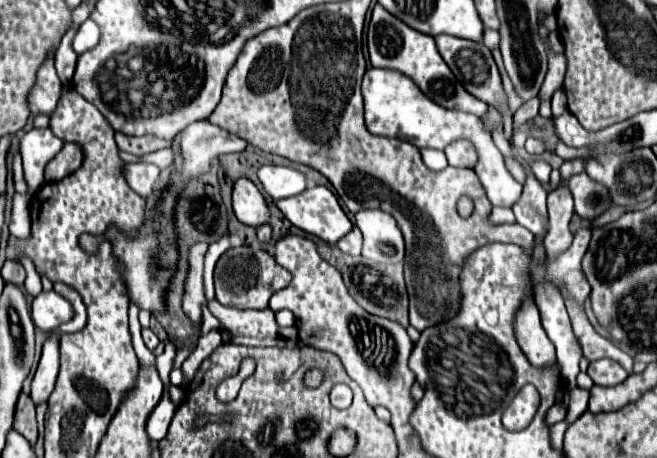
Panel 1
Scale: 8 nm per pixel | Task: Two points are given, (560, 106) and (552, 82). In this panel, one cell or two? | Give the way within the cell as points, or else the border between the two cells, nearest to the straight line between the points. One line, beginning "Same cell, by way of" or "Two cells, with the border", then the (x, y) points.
Two cells, with the border (553, 117), (551, 112), (551, 98), (552, 95), (558, 89), (562, 88)

